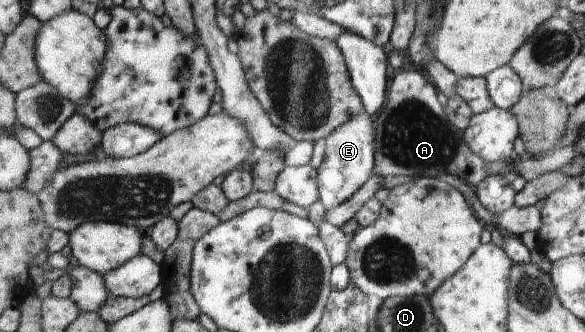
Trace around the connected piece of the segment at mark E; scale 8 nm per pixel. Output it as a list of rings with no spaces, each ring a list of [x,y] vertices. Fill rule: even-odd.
[[[368,113],[352,118],[339,127],[332,136],[326,138],[324,158],[316,169],[317,187],[320,202],[327,212],[344,204],[361,186],[365,185],[368,176],[375,170],[374,164],[374,129]]]

